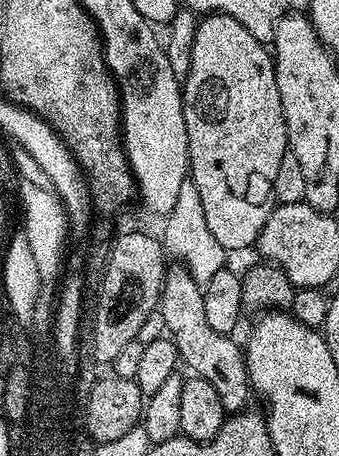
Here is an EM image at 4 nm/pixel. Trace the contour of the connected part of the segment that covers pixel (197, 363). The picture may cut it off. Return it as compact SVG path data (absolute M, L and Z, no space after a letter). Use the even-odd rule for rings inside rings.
M175 267L171 272L168 271L163 278L163 292L159 295L158 312L161 318L165 318L165 326L169 333L169 338L177 346L179 351L179 359L184 365L191 367L190 371L196 376L205 378L205 382L209 382L209 386L213 386L213 390L217 390L217 395L221 397L221 406L224 413L234 414L244 411L248 407L247 392L252 391L251 382L247 378L247 362L245 352L242 347L239 348L234 344L234 339L225 334L217 334L217 330L213 330L213 326L209 326L209 321L205 315L205 298L203 290L199 283L188 275L186 269Z

